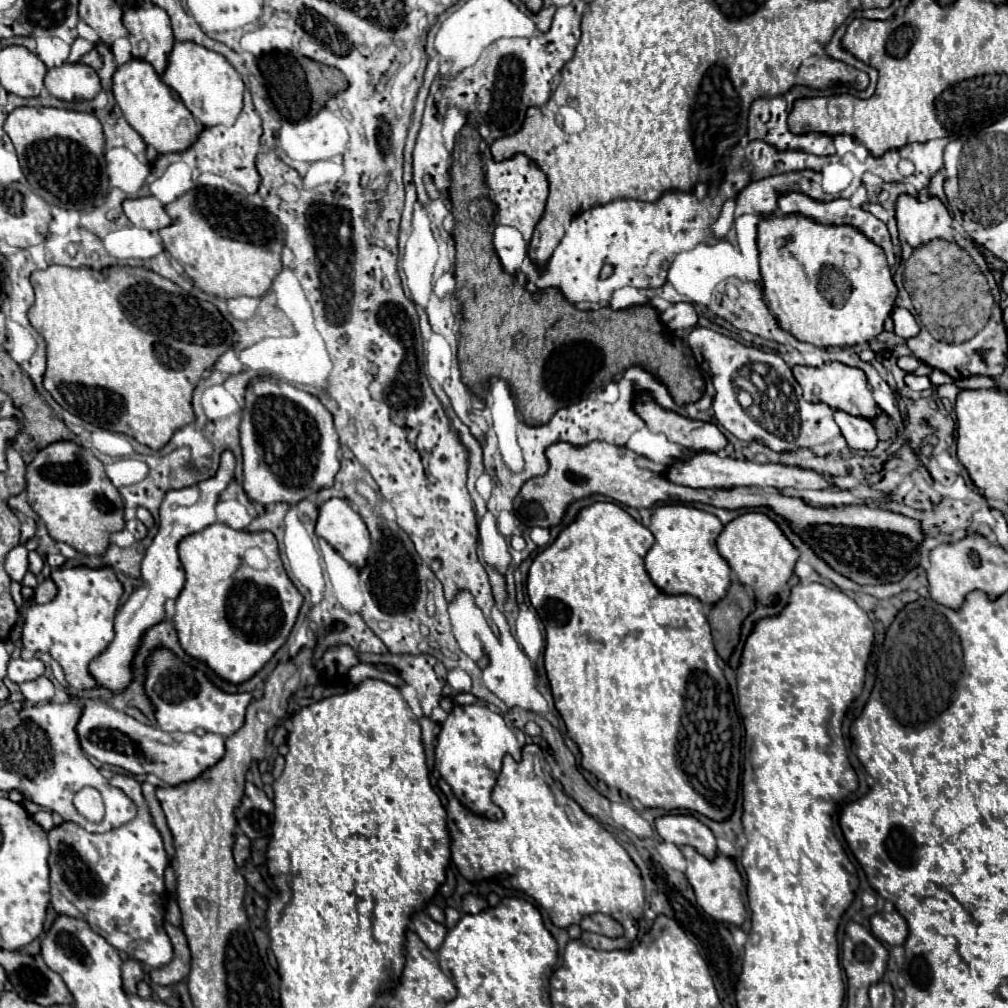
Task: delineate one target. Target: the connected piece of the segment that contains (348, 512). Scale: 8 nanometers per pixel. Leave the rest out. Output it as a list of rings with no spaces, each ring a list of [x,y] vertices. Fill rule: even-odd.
[[[328,499],[318,507],[316,535],[338,549],[344,559],[356,567],[366,563],[370,551],[370,533],[364,519],[346,499]]]

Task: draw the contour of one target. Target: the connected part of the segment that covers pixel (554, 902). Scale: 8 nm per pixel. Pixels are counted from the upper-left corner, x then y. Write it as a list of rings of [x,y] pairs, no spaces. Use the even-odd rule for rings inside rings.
[[[527,744],[522,749],[520,762],[514,761],[510,755],[504,757],[502,773],[498,775],[496,787],[492,791],[492,803],[496,803],[504,811],[504,819],[492,821],[484,819],[476,813],[470,813],[446,785],[444,779],[438,781],[440,789],[448,795],[448,831],[450,831],[450,849],[452,861],[458,871],[468,881],[490,879],[496,873],[508,873],[508,885],[514,889],[522,889],[528,893],[538,905],[542,905],[552,923],[558,927],[570,927],[580,923],[586,915],[606,913],[616,919],[624,927],[624,935],[620,937],[620,945],[614,943],[614,949],[626,949],[634,941],[638,927],[636,919],[642,913],[644,905],[644,885],[642,875],[626,849],[614,839],[610,831],[606,831],[594,817],[590,817],[576,801],[567,796],[562,789],[554,785],[554,780],[548,773],[532,775],[533,768],[542,768],[546,764],[542,749],[536,744]]]

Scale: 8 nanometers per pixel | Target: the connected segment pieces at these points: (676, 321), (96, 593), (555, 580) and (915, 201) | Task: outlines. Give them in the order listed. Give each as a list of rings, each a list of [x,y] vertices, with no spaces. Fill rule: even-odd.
[[[674,303],[670,309],[666,309],[660,315],[660,319],[672,331],[688,329],[688,327],[696,327],[698,325],[698,313],[696,313],[692,303]]]
[[[88,565],[60,567],[52,573],[58,587],[56,597],[46,605],[26,601],[26,623],[22,633],[22,657],[32,659],[38,651],[48,651],[66,673],[66,681],[74,691],[92,689],[96,679],[90,675],[88,665],[104,653],[114,639],[114,617],[120,597],[124,593],[116,571],[110,565],[92,569]]]
[[[596,501],[582,507],[576,519],[562,529],[552,545],[536,555],[528,571],[528,597],[532,607],[546,629],[546,673],[550,689],[554,695],[554,705],[566,723],[568,735],[578,743],[582,751],[582,767],[602,779],[606,785],[616,787],[628,797],[636,797],[644,807],[664,807],[664,809],[690,809],[698,811],[714,821],[724,821],[732,815],[740,785],[740,719],[728,689],[722,667],[718,665],[718,653],[712,643],[710,625],[706,621],[704,603],[692,595],[668,595],[660,591],[644,567],[644,555],[652,547],[654,535],[640,521],[630,517],[622,507],[608,501]]]
[[[906,193],[900,195],[898,201],[896,201],[896,219],[898,219],[898,231],[900,231],[900,243],[902,243],[902,259],[906,259],[906,251],[916,249],[918,245],[922,245],[922,243],[926,243],[930,239],[946,239],[946,241],[954,242],[961,246],[973,258],[980,271],[983,272],[998,306],[1001,299],[1001,288],[996,283],[992,272],[988,268],[984,256],[978,251],[974,242],[957,233],[954,225],[952,225],[952,217],[950,217],[946,205],[938,197],[928,197],[926,201],[920,201],[918,197],[912,197],[912,195],[906,195]]]

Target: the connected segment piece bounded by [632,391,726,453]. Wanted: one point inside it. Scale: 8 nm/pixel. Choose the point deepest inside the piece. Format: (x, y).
(696, 435)

